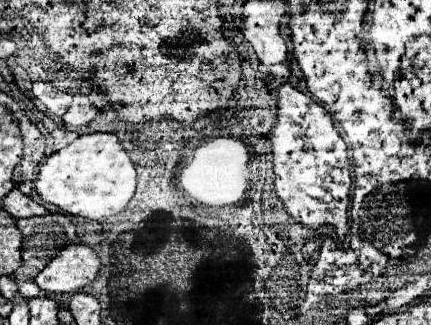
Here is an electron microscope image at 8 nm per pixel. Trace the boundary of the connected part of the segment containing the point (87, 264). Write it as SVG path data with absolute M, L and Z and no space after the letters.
M69 244L35 278L37 286L51 294L79 292L99 272L99 256L85 244Z

